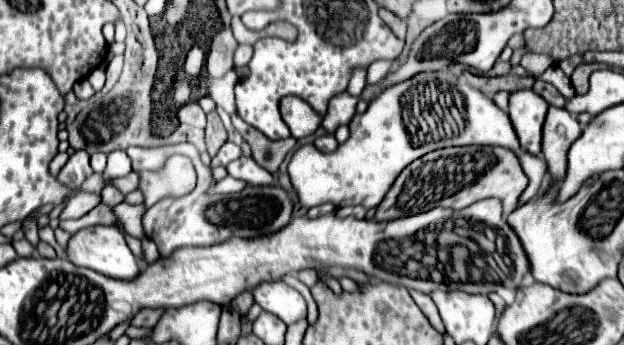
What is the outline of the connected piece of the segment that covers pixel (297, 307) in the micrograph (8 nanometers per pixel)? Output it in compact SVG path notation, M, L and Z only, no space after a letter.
M264 281L252 289L254 301L264 309L280 317L286 325L306 319L308 305L304 299L296 299L296 289L284 281Z

